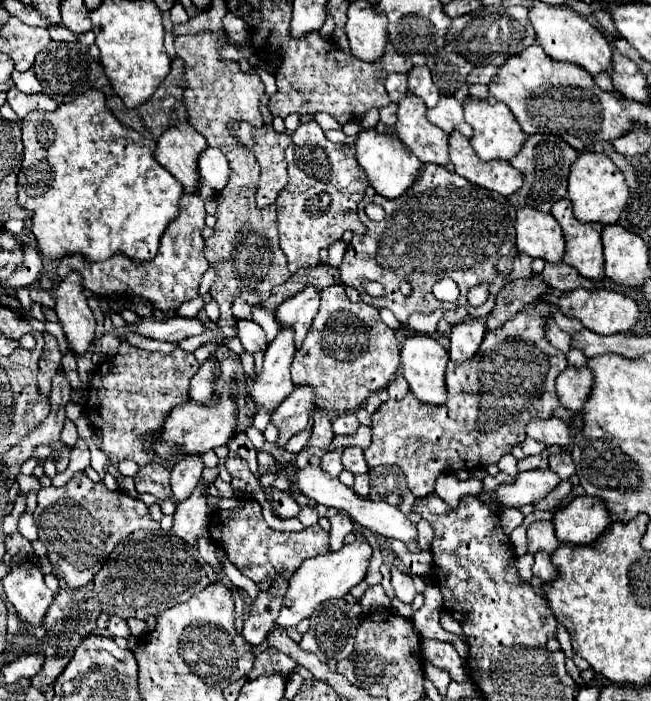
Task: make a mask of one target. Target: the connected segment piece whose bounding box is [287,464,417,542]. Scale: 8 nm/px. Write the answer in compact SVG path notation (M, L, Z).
M309 464L303 470L301 468L295 468L295 472L293 474L287 472L287 476L291 476L291 486L295 486L307 498L315 500L317 504L333 506L333 508L337 508L341 512L347 512L355 522L359 522L361 526L369 528L375 534L381 534L381 536L387 536L387 538L397 538L397 540L403 540L403 542L415 542L417 540L417 526L411 524L407 520L407 516L397 506L391 506L391 504L385 504L385 502L373 502L373 500L367 500L367 498L357 496L349 486L341 484L339 478L329 476L319 466L311 466Z

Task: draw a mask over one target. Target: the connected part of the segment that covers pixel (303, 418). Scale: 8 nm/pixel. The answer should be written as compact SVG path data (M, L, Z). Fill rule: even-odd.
M297 386L293 394L279 404L279 408L271 414L271 424L275 424L279 430L279 448L283 448L293 434L299 434L307 428L313 408L313 390L309 386Z

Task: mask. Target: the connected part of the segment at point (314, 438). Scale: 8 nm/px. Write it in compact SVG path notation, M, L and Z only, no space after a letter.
M315 408L313 412L313 430L311 430L311 438L309 438L309 446L319 446L319 448L327 448L333 440L333 428L329 422L327 412Z

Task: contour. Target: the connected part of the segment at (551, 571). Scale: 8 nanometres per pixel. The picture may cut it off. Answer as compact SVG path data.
M537 552L535 554L535 564L533 564L533 574L539 576L543 582L555 580L555 566L551 564L551 558L547 552Z

